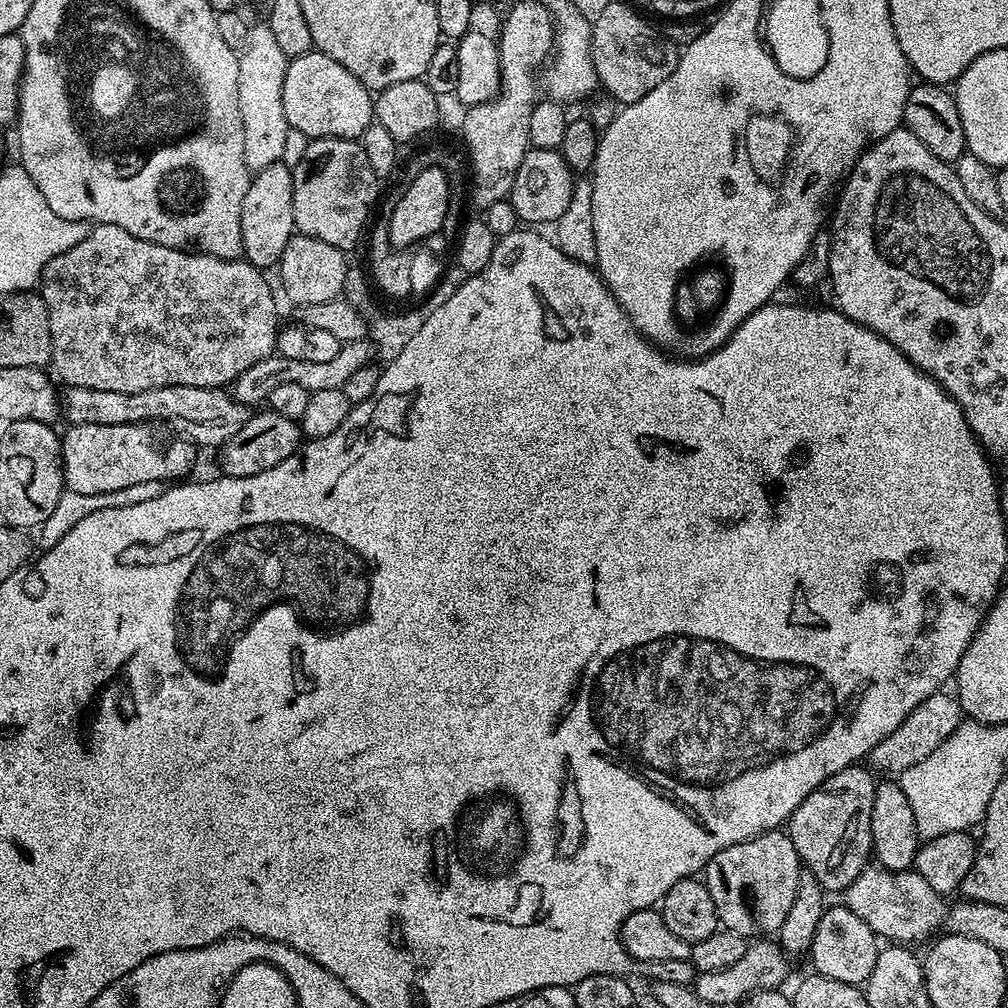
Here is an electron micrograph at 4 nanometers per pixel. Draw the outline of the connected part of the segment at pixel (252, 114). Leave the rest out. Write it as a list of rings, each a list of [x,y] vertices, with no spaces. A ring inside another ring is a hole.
[[[253,23],[243,48],[238,52],[238,110],[242,110],[242,130],[246,150],[246,166],[249,173],[261,172],[266,166],[279,164],[285,149],[285,135],[289,128],[282,106],[282,86],[286,82],[289,56],[282,54],[274,34],[270,34],[267,23]]]

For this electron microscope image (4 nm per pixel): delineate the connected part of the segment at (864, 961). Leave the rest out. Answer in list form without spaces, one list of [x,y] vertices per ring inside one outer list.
[[[843,906],[825,907],[822,918],[818,922],[818,930],[812,939],[810,957],[815,975],[834,978],[834,982],[846,982],[863,986],[870,978],[870,970],[874,970],[874,962],[878,951],[878,937],[854,910]]]

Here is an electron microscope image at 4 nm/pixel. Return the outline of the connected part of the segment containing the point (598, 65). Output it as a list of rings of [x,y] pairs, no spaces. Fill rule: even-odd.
[[[611,2],[602,11],[602,14],[592,21],[592,57],[594,58],[596,79],[599,87],[605,88],[609,92],[605,93],[620,106],[638,102],[638,98],[646,98],[646,94],[650,94],[650,90],[654,90],[654,86],[662,86],[662,82],[666,82],[666,78],[670,78],[670,74],[674,74],[678,59],[677,46],[664,36],[659,27],[651,28],[640,17],[643,15],[631,3],[628,4]]]

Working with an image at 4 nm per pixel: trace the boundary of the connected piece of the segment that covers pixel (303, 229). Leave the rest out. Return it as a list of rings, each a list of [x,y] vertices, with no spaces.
[[[322,136],[309,139],[305,156],[292,168],[294,178],[294,222],[296,232],[310,238],[321,239],[341,250],[349,250],[360,240],[364,232],[364,223],[376,204],[376,195],[380,188],[374,170],[370,170],[370,161],[366,159],[366,150],[359,139],[343,140],[341,136]]]

